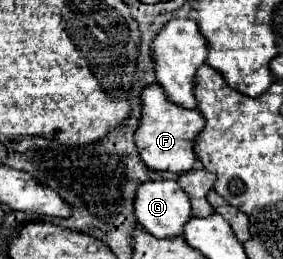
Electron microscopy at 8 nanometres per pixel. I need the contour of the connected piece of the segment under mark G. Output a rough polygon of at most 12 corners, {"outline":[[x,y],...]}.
{"outline":[[148,180],[134,198],[136,222],[180,236],[190,204],[174,180]]}

